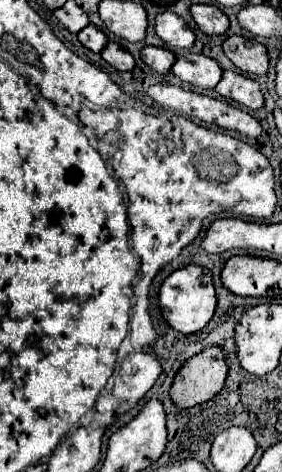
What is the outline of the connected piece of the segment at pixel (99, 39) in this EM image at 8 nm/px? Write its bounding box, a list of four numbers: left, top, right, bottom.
[77,25,107,53]

